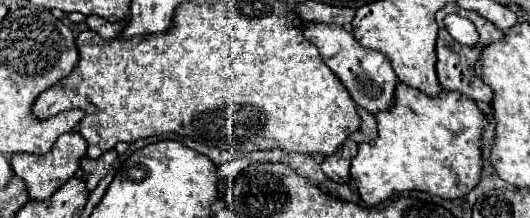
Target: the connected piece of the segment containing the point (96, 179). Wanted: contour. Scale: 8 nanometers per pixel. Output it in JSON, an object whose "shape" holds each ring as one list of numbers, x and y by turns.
{"shape":[[112,149,112,151,106,151,106,155,98,157,98,159,90,159,90,157,84,157,82,159,82,171,84,171,84,181,88,185,88,189,96,189,96,185,106,177,106,173,110,171,112,163,116,161,118,153]]}

